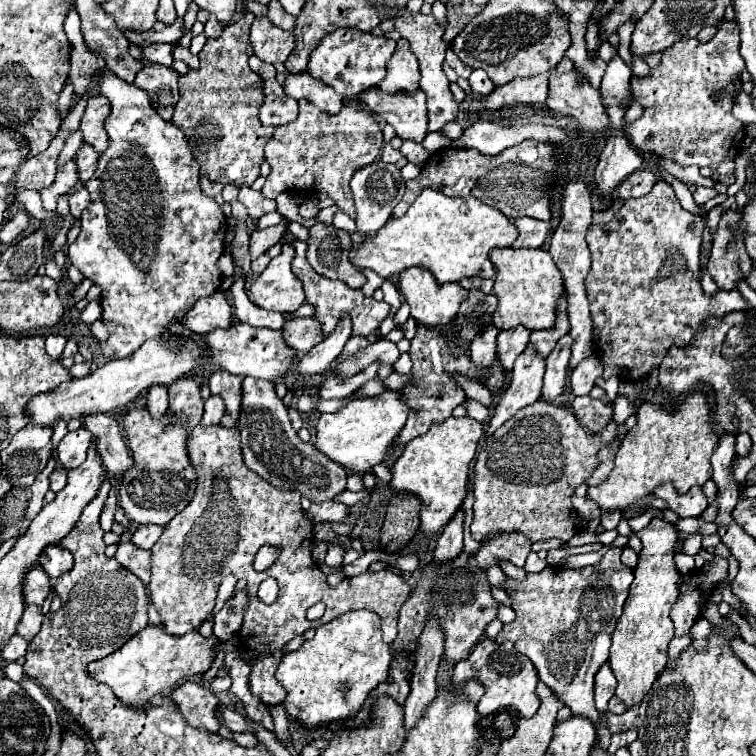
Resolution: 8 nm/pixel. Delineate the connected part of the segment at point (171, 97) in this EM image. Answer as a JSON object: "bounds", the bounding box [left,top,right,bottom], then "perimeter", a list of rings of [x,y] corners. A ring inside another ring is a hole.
{"bounds":[135,66,179,120],"perimeter":[[[145,66],[137,78],[135,86],[145,90],[151,98],[151,106],[157,110],[157,114],[163,120],[171,120],[175,104],[179,100],[179,74],[173,68],[167,66]]]}

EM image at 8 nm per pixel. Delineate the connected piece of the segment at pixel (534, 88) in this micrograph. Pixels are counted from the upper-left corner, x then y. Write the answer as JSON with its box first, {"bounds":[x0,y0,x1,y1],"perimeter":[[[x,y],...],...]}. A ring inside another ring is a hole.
{"bounds":[483,74,549,112],"perimeter":[[[549,74],[515,78],[513,82],[499,86],[495,92],[491,92],[483,102],[483,108],[489,112],[495,112],[495,110],[511,108],[519,104],[525,106],[525,104],[543,102],[547,98],[547,76]]]}

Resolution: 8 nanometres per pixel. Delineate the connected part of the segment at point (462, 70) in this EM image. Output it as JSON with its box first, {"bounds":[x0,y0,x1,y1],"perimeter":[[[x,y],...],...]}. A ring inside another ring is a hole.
{"bounds":[445,48,471,78],"perimeter":[[[451,48],[447,50],[447,58],[445,58],[445,60],[447,60],[447,62],[449,62],[449,66],[457,72],[457,76],[459,76],[459,78],[469,78],[471,68],[469,68],[469,66],[465,66],[465,64],[463,64],[455,54],[453,54],[453,50],[451,50]]]}

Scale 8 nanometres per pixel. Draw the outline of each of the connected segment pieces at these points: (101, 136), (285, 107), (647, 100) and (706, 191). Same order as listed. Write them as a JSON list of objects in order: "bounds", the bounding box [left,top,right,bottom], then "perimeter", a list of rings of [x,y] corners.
[{"bounds":[81,96,111,154],"perimeter":[[[91,96],[81,120],[83,142],[91,144],[93,150],[99,154],[103,154],[109,146],[109,136],[103,128],[103,122],[109,116],[109,112],[111,112],[111,104],[107,102],[105,96]]]},{"bounds":[259,96,297,126],"perimeter":[[[265,96],[261,112],[259,112],[259,120],[263,122],[263,126],[283,126],[289,124],[297,118],[297,100],[291,96]]]},{"bounds":[623,20,745,184],"perimeter":[[[725,20],[719,24],[715,38],[707,44],[701,44],[697,38],[683,38],[671,50],[665,50],[661,56],[661,64],[651,68],[651,72],[643,78],[631,78],[633,100],[643,106],[643,116],[633,124],[623,122],[623,130],[627,138],[637,150],[647,150],[659,158],[669,158],[679,162],[681,166],[709,166],[719,174],[719,182],[733,184],[735,182],[735,158],[741,152],[741,142],[745,138],[743,124],[731,114],[737,94],[743,90],[743,82],[739,78],[745,62],[739,54],[739,26],[735,20]]]},{"bounds":[693,186,717,206],"perimeter":[[[699,186],[699,188],[693,192],[693,198],[695,198],[695,204],[703,206],[707,200],[715,198],[715,194],[717,194],[717,190],[715,190],[715,188],[705,188],[705,186]]]}]

